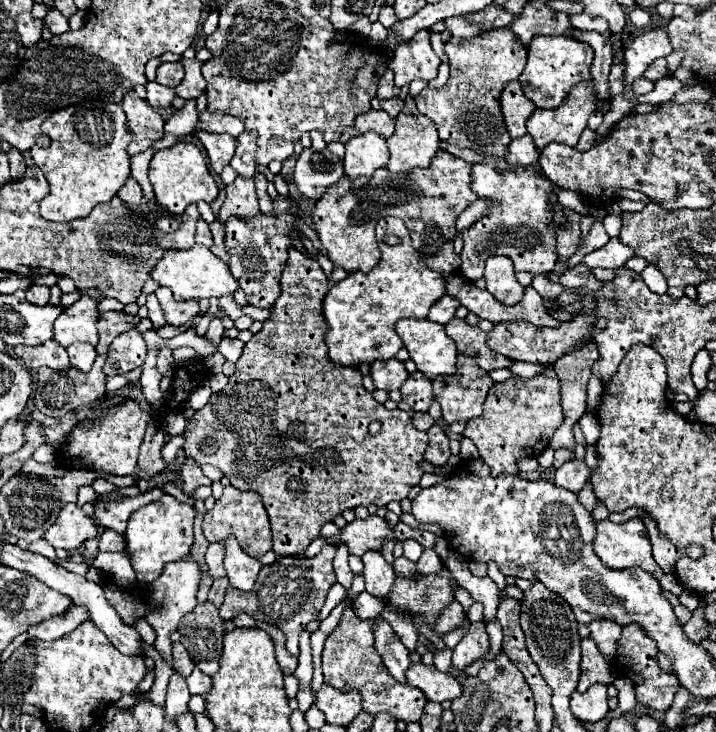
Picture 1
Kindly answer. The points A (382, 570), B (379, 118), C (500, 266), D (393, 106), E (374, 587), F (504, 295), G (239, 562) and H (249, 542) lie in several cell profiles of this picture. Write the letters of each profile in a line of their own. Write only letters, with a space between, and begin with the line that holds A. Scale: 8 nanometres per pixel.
A E
B
C F
D
G
H

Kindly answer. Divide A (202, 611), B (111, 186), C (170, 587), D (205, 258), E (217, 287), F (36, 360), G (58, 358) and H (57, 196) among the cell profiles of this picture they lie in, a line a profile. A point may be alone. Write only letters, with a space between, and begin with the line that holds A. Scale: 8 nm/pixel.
A
B H
C
D E
F G

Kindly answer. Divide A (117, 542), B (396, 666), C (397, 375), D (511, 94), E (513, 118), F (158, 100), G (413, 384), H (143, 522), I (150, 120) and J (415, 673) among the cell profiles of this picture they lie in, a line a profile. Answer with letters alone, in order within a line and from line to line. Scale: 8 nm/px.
A
B
C
D E
F
G
H
I
J

